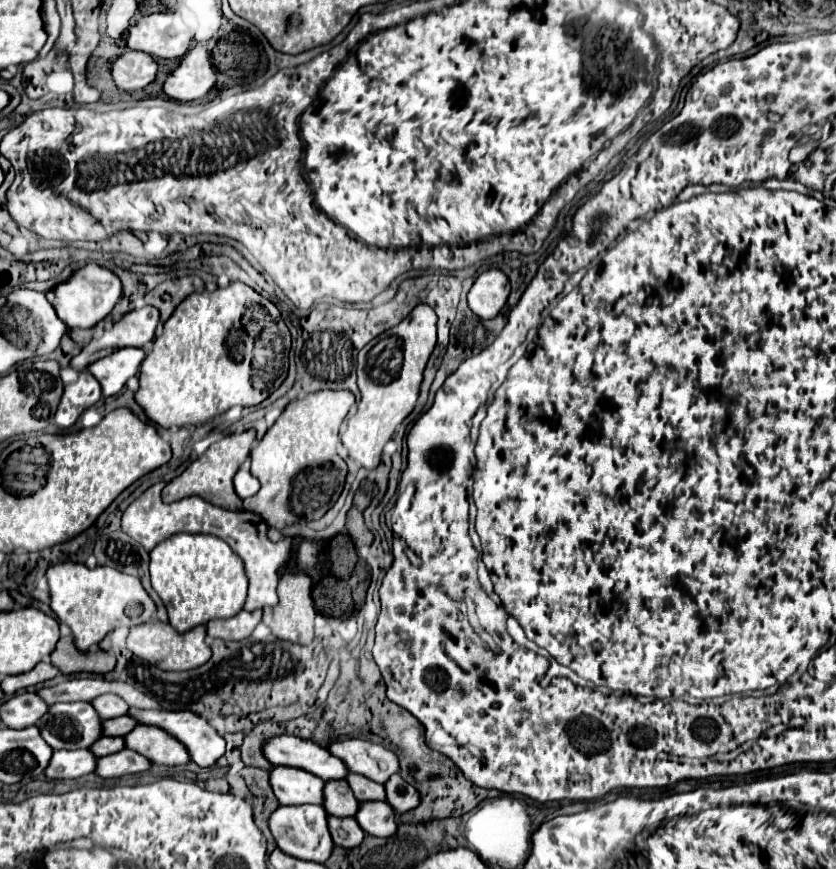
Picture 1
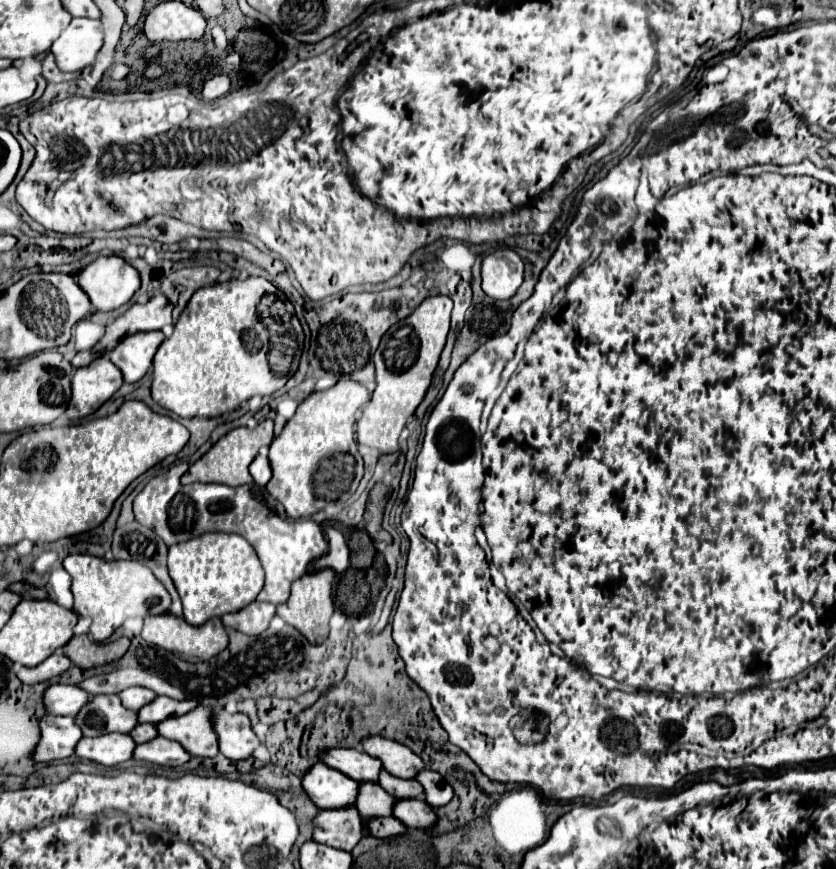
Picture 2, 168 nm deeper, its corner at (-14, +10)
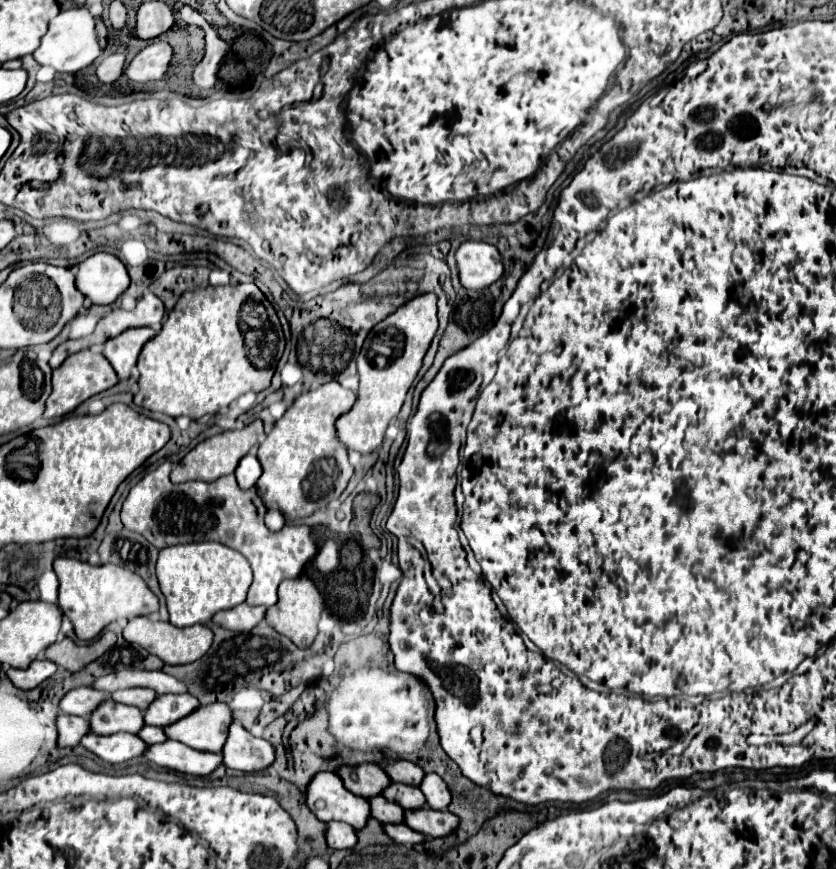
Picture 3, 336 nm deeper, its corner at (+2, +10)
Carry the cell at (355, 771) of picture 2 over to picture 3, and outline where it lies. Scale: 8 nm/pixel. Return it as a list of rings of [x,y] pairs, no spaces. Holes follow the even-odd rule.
[[[360,764],[356,768],[340,768],[338,776],[344,780],[344,786],[362,798],[372,798],[384,792],[392,782],[388,774],[378,764]]]

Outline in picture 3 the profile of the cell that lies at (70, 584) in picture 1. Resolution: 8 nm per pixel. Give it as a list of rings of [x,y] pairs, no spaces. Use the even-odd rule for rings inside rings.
[[[58,558],[54,562],[54,572],[60,580],[58,606],[64,616],[74,624],[74,632],[80,640],[96,638],[104,626],[118,618],[134,618],[134,616],[150,616],[158,612],[158,598],[146,586],[146,582],[136,576],[136,572],[112,564],[90,566],[88,562],[80,562],[74,558]]]

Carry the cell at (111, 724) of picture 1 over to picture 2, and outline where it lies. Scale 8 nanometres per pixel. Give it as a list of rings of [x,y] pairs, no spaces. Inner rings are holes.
[[[156,696],[156,700],[152,700],[150,704],[146,704],[144,708],[138,710],[138,722],[152,722],[158,724],[170,716],[182,716],[186,712],[190,712],[196,706],[196,702],[192,700],[170,700],[166,696]]]

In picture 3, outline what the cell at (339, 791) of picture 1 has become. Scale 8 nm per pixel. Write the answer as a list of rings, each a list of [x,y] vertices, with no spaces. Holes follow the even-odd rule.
[[[384,796],[370,798],[370,804],[372,804],[372,816],[380,820],[382,824],[402,824],[404,822],[404,808],[384,800]]]

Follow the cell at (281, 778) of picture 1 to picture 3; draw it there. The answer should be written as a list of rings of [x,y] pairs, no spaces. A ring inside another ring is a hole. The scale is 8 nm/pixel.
[[[320,772],[314,776],[306,792],[306,802],[322,822],[338,820],[362,830],[370,818],[368,800],[348,792],[340,776],[332,772]]]

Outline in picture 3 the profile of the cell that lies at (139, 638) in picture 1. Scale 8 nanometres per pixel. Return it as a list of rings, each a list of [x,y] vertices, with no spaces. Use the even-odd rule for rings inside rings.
[[[138,616],[132,618],[128,622],[128,626],[124,628],[124,638],[132,644],[140,644],[144,650],[148,650],[150,654],[158,656],[164,664],[188,664],[188,662],[196,662],[200,660],[210,644],[212,644],[212,630],[204,624],[194,624],[188,628],[176,628],[170,622],[160,622],[160,620],[150,620],[148,616]]]

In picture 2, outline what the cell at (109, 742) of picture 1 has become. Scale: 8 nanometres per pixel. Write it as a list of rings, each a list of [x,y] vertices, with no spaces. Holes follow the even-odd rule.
[[[138,724],[132,732],[128,732],[132,736],[132,740],[136,740],[136,744],[142,744],[142,742],[148,742],[152,738],[158,736],[156,732],[156,726],[154,724]]]

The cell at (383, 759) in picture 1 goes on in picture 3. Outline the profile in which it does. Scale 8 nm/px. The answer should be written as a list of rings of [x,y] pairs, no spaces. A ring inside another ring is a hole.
[[[406,760],[392,762],[392,764],[384,766],[384,770],[394,782],[402,782],[402,784],[410,784],[410,786],[420,786],[420,782],[424,778],[424,770],[420,766],[416,766],[414,762],[406,762]]]

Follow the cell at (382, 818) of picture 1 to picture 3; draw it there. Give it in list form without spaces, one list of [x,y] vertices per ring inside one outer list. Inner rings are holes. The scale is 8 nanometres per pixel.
[[[428,806],[418,808],[418,810],[406,810],[404,822],[416,830],[422,832],[430,838],[442,838],[442,836],[450,836],[456,830],[456,824],[460,820],[456,820],[456,816],[452,816],[452,812],[444,812],[444,810],[432,810]]]

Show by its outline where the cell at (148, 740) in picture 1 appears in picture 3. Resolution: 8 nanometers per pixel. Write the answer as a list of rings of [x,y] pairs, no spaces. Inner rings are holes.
[[[214,702],[200,706],[186,718],[164,728],[170,740],[184,742],[194,750],[220,752],[224,740],[228,738],[228,728],[232,724],[232,710],[224,702]]]

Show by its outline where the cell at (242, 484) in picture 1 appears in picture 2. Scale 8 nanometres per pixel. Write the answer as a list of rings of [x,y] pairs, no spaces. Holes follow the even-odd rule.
[[[266,448],[260,450],[260,454],[252,460],[250,464],[250,474],[254,478],[254,482],[258,486],[266,486],[272,478],[272,468],[270,468],[270,462],[268,462],[268,456],[266,456]]]

